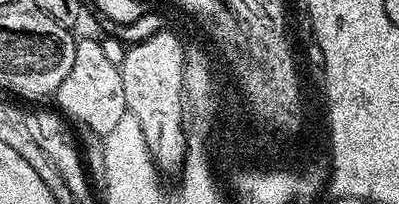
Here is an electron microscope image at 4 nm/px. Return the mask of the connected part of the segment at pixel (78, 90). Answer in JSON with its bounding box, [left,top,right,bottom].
[54,40,128,135]

